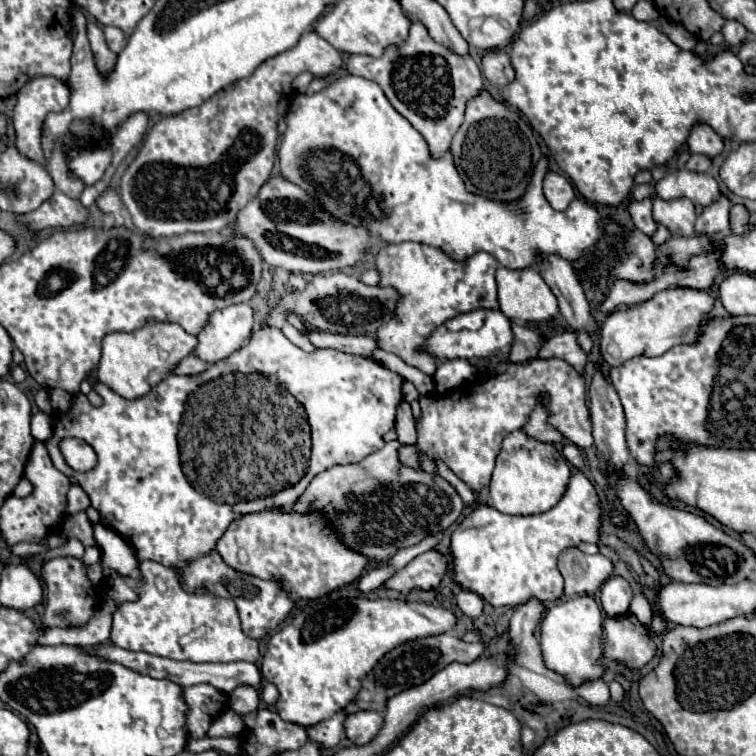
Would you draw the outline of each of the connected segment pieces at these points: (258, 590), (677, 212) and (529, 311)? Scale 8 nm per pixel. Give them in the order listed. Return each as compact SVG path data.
M244 574L244 580L254 588L254 594L250 598L232 598L232 600L238 608L242 632L250 638L262 638L288 616L294 602L284 594L280 582L276 582L276 580L260 580L260 578L254 578L254 576L248 576L248 574Z
M654 196L652 212L654 212L654 222L666 226L674 238L688 238L694 234L696 214L694 214L694 204L688 202L688 198L662 200Z
M500 266L496 272L496 282L498 282L498 304L508 318L520 320L520 322L544 322L556 316L558 302L536 268L528 266L522 270L512 270L512 268Z

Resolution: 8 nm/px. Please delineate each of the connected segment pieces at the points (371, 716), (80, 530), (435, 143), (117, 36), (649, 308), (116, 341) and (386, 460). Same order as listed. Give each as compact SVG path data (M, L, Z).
M356 712L344 722L346 736L352 744L368 744L380 730L382 716L378 712Z
M86 512L70 514L70 516L64 520L62 530L64 530L66 536L74 536L74 538L82 540L84 546L96 546L96 542L92 540L92 524L90 524Z
M416 20L412 22L408 40L400 48L390 46L382 58L350 56L348 72L374 80L384 90L394 110L422 134L432 158L442 158L448 152L452 136L464 120L466 102L484 86L482 74L470 56L460 58L444 50L444 46L432 42L424 26Z
M114 26L104 27L103 31L106 42L108 42L108 48L110 48L114 54L118 54L128 42L127 35L121 29Z
M674 286L658 292L640 306L608 314L608 318L600 328L600 360L610 366L620 366L626 360L640 354L656 356L664 354L676 344L694 342L698 324L702 318L708 318L712 304L714 300L708 292Z
M148 320L134 332L110 332L102 338L102 358L98 364L98 380L124 398L140 398L156 386L170 370L186 358L196 346L196 336L188 334L180 324Z
M392 440L392 442L386 442L382 450L378 450L376 454L370 454L366 460L358 464L344 466L344 468L334 466L332 470L320 472L310 482L306 492L296 500L292 510L308 510L310 504L316 504L320 512L328 514L328 518L336 522L336 528L340 530L346 546L352 546L352 550L360 550L360 554L374 558L374 560L388 560L396 554L396 550L414 546L422 538L436 534L440 530L448 530L448 526L454 524L464 510L462 498L444 478L430 476L424 470L402 468L398 462L398 454L396 454L398 446L400 442Z

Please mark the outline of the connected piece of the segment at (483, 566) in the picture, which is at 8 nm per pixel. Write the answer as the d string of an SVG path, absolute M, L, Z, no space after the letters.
M571 442L564 443L562 452L580 472L570 478L564 496L554 508L542 514L510 516L478 502L452 532L450 552L456 582L464 590L476 592L494 608L518 606L532 596L544 602L562 598L562 576L556 568L558 554L566 548L578 546L580 542L598 542L600 538L602 506L594 486L582 474L582 454Z

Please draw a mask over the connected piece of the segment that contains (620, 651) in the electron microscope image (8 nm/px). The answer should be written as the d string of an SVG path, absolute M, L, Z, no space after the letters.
M634 614L620 618L606 618L602 628L604 658L616 660L618 664L640 670L656 654L656 642L646 626L642 626Z

